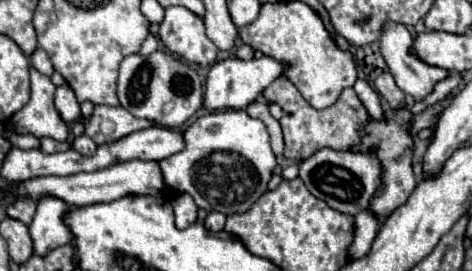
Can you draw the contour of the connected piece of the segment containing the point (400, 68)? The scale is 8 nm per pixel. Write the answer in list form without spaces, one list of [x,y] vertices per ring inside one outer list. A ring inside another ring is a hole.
[[[386,21],[382,25],[378,43],[380,43],[380,53],[384,61],[390,67],[390,73],[394,75],[396,85],[416,101],[426,97],[426,93],[432,91],[432,87],[448,77],[446,69],[432,67],[418,59],[410,51],[410,43],[402,37],[412,37],[410,31],[394,21]]]

